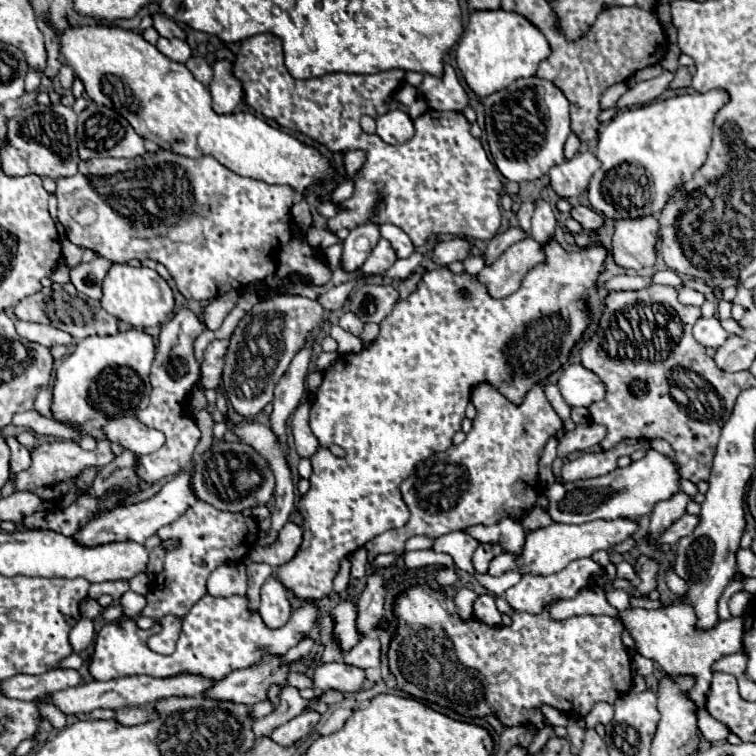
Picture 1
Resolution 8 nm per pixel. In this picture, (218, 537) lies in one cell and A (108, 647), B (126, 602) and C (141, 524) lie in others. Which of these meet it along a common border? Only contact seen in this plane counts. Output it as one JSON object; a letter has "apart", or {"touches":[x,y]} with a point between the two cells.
{"A":{"touches":[178,636]},"B":{"touches":[144,606]},"C":{"touches":[177,519]}}

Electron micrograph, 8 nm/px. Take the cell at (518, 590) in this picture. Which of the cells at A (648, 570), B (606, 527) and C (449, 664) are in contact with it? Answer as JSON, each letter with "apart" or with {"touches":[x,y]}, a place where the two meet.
{"A":"apart","B":{"touches":[556,572]},"C":{"touches":[532,613]}}

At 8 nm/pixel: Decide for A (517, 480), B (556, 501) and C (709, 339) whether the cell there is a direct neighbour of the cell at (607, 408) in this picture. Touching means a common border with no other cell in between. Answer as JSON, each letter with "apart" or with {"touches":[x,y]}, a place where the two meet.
{"A":"apart","B":{"touches":[678,468]},"C":{"touches":[693,335]}}

